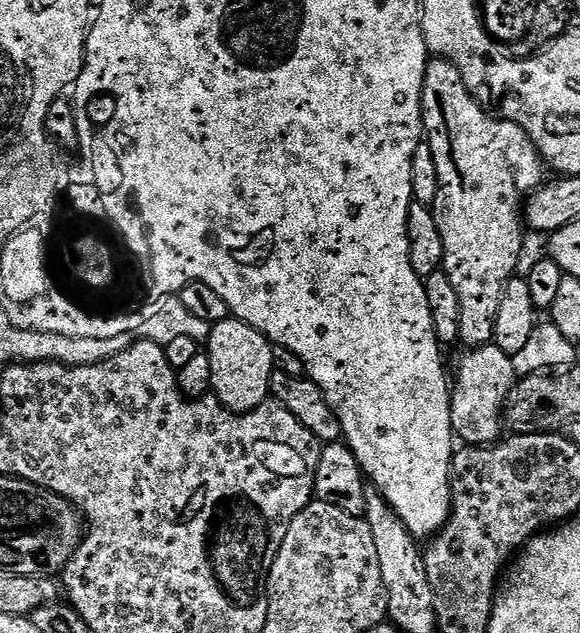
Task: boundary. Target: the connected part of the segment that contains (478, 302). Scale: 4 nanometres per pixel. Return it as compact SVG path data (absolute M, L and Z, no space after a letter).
M435 58L428 63L423 83L423 130L425 142L433 150L433 162L437 162L437 198L433 211L437 230L441 230L441 242L445 242L441 271L449 278L461 302L459 344L467 350L480 348L482 344L490 344L495 339L501 294L516 275L515 267L523 252L523 206L527 197L544 183L545 165L525 130L511 120L502 119L482 108L471 97L457 66L447 60Z

